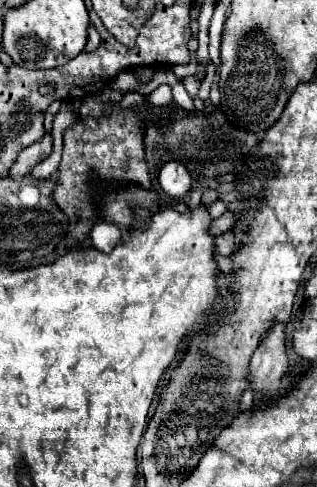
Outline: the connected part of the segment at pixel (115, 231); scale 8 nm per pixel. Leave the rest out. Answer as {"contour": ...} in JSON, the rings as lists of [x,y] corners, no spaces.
{"contour":[[[100,221],[100,223],[94,225],[90,237],[92,237],[92,243],[94,243],[96,249],[100,249],[104,253],[110,253],[122,241],[122,231],[116,223]]]}

